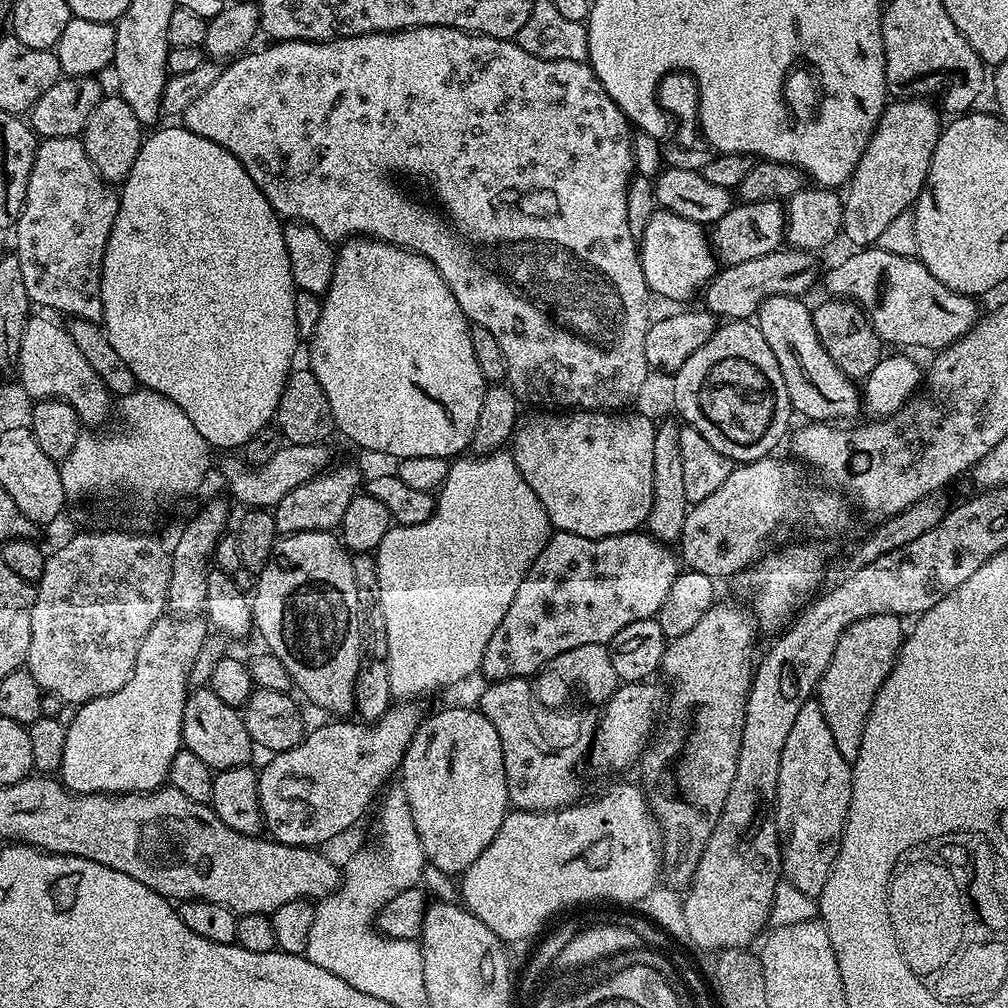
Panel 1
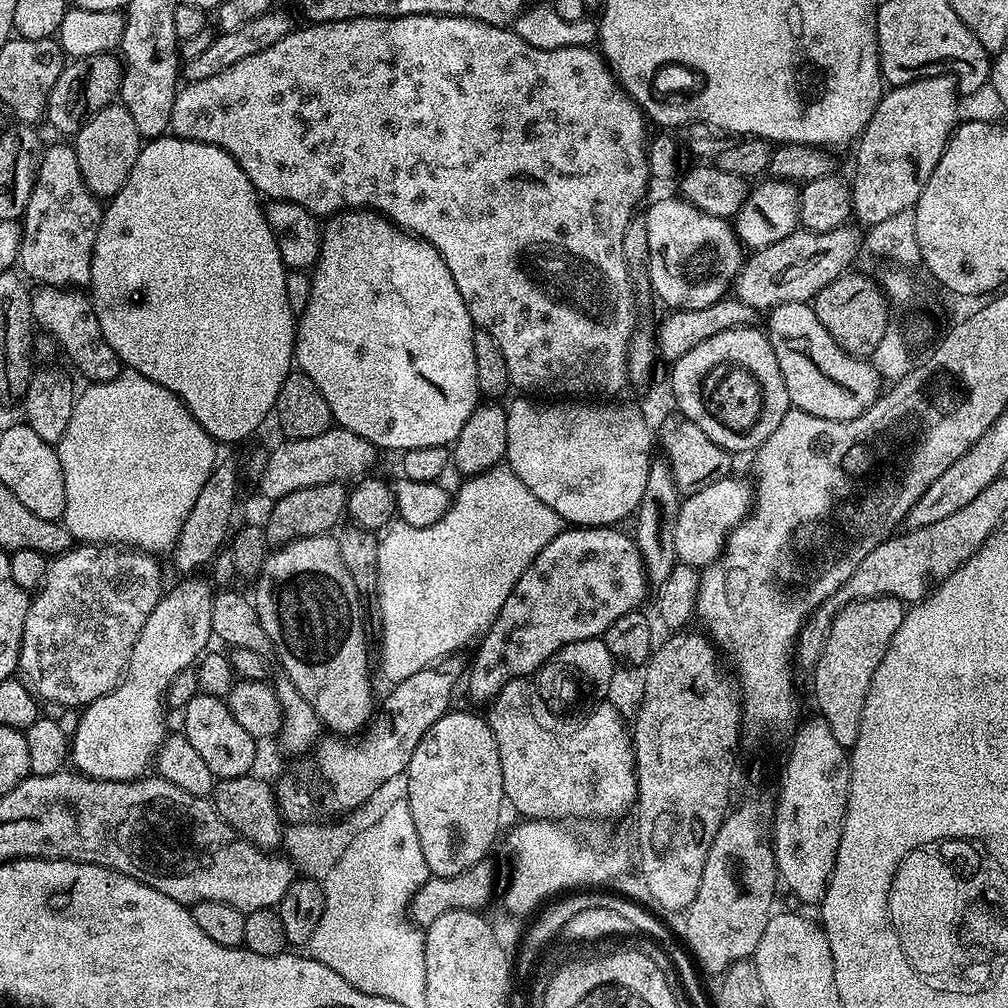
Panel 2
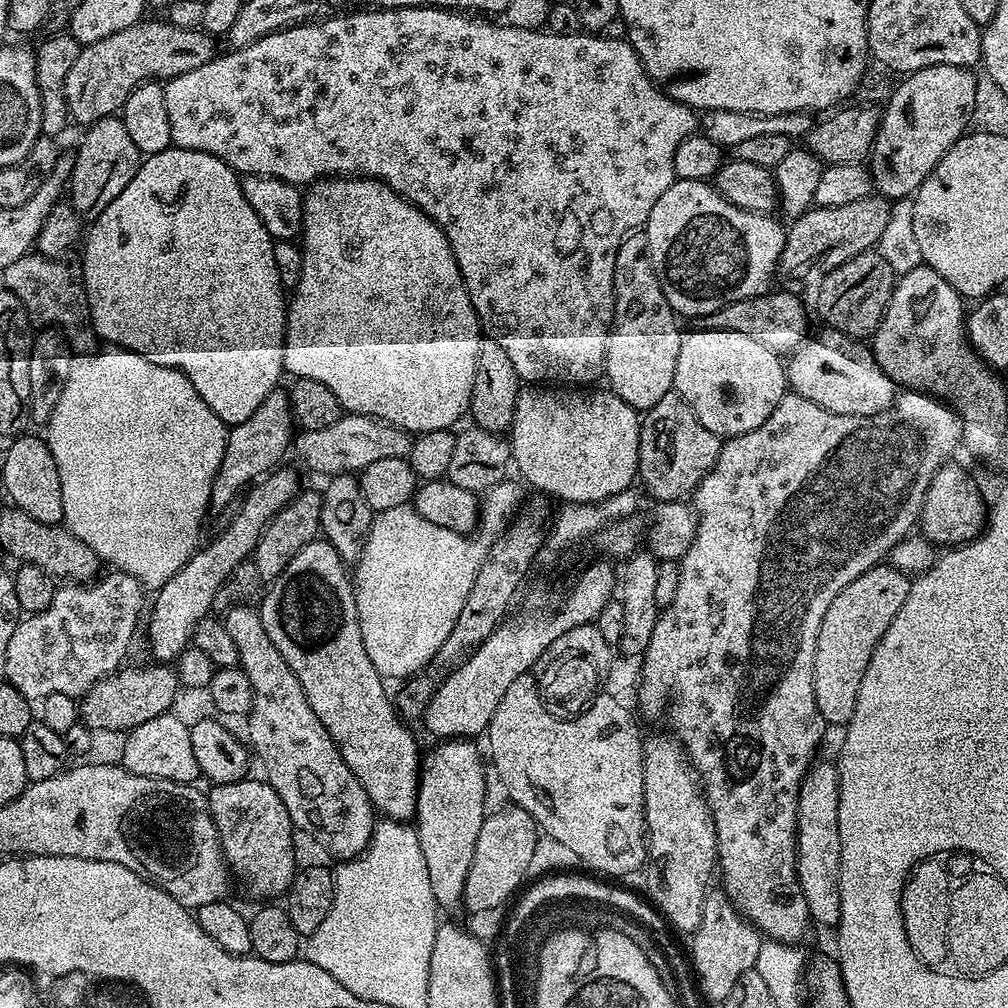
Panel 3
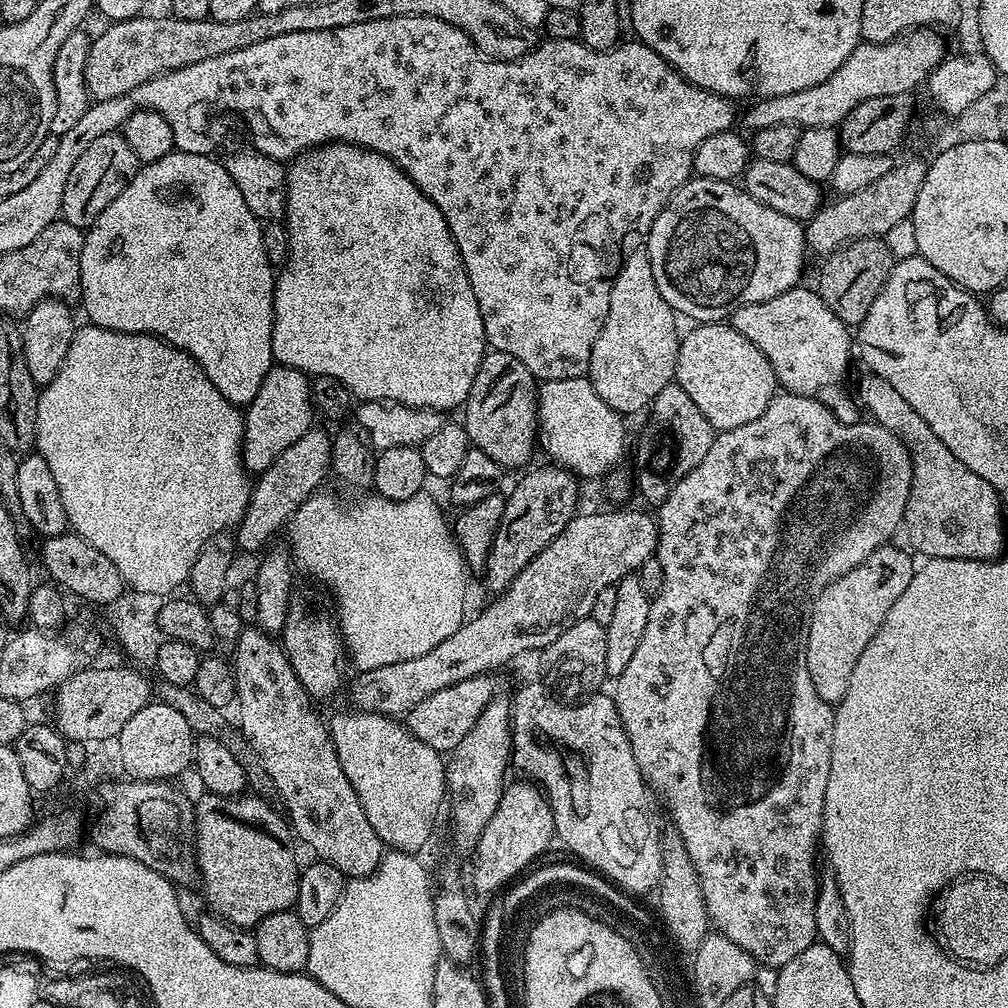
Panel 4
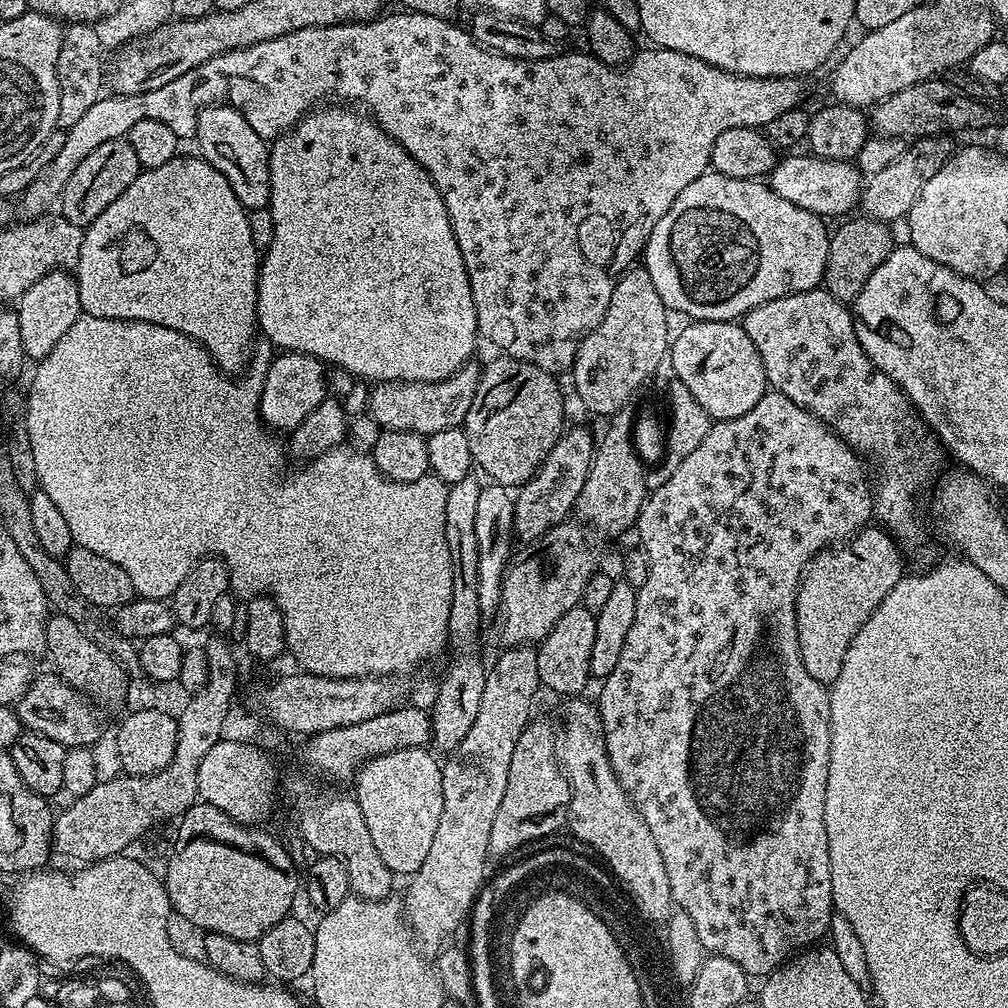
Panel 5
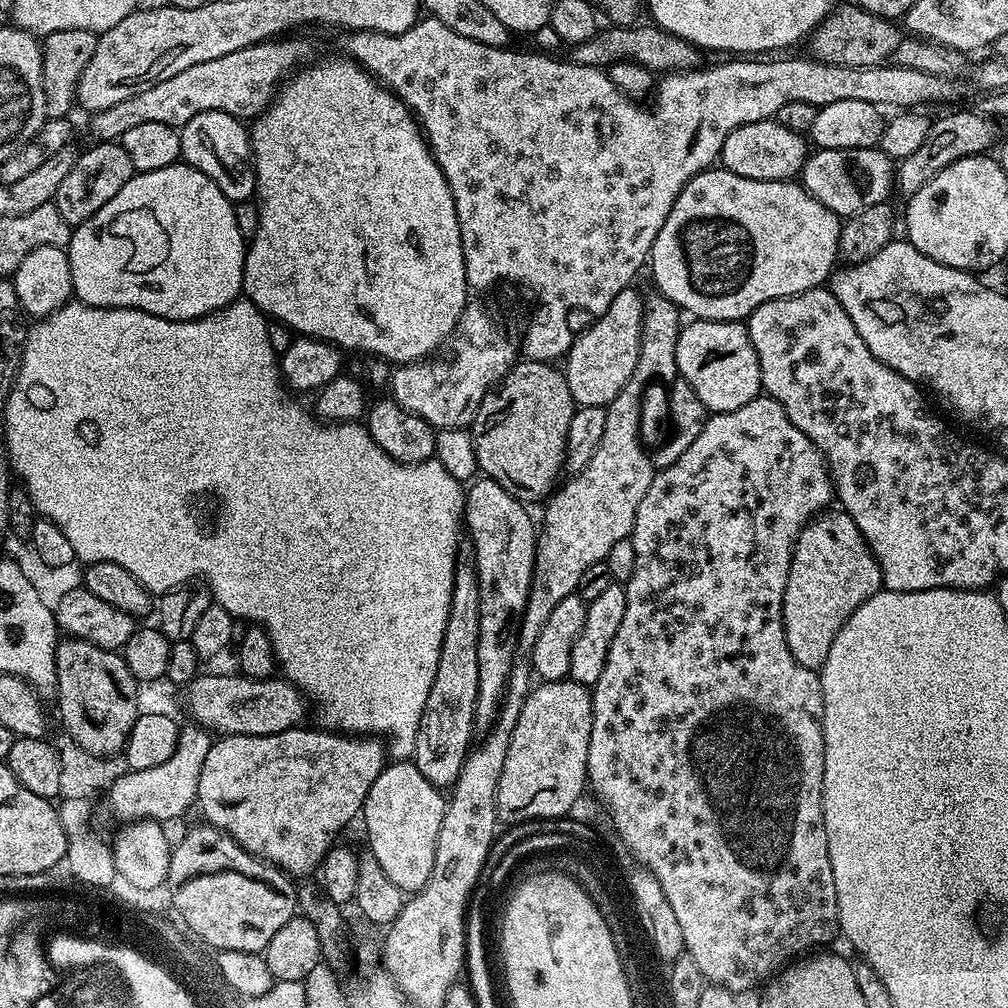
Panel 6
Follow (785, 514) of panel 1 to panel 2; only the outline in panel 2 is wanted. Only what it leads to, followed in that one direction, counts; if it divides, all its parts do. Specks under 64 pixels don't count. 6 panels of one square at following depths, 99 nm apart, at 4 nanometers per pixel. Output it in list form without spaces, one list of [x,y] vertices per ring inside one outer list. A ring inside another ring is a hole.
[[[733,478],[715,480],[702,490],[685,495],[680,502],[674,522],[674,550],[679,563],[703,570],[720,556],[729,532],[747,515],[750,508],[750,492]]]

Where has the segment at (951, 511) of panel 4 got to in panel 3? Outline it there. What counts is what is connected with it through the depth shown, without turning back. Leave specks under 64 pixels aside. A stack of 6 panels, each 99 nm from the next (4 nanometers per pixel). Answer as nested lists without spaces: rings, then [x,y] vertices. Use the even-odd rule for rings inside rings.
[[[835,330],[809,335],[786,360],[786,384],[802,398],[847,416],[869,416],[886,410],[898,395],[898,386],[878,366],[867,343]],[[956,462],[942,465],[934,474],[922,502],[918,521],[919,535],[933,546],[959,546],[975,540],[985,528],[986,500],[984,504],[984,496],[980,493],[979,486],[968,477],[967,470],[959,468]]]

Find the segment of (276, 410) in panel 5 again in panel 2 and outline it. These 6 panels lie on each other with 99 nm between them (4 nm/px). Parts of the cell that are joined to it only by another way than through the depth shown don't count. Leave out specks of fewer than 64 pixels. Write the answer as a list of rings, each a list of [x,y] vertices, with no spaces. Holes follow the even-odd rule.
[[[221,459],[212,467],[210,478],[206,478],[206,486],[202,486],[202,491],[198,493],[198,499],[194,501],[194,510],[186,514],[186,522],[174,545],[176,568],[184,572],[180,574],[192,574],[195,573],[192,571],[202,564],[209,565],[225,547],[230,536],[230,529],[233,527],[232,511],[235,510],[236,501],[238,501],[237,477],[237,461]]]

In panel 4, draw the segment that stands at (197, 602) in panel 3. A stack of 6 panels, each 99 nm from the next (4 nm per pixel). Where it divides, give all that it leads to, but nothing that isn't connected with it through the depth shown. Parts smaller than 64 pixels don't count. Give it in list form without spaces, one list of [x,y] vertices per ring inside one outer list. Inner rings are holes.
[[[314,426],[306,434],[302,434],[298,442],[293,442],[287,450],[282,450],[273,464],[255,477],[244,516],[234,529],[236,547],[241,553],[259,553],[265,547],[263,544],[280,527],[283,529],[297,510],[319,489],[316,487],[323,482],[324,475],[329,475],[332,467],[332,443],[331,435],[327,436],[320,426]]]

